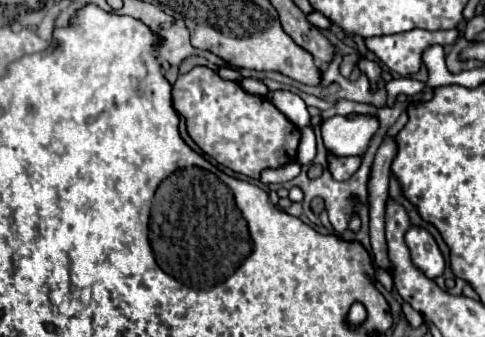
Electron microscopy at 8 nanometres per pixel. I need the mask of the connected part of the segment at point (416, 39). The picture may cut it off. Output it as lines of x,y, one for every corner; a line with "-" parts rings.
411,29
399,35
385,35
385,37
369,37
365,39
367,49
391,71
399,73
401,77
409,77
411,73
419,71
421,67
421,53
435,45
451,45
459,35
459,29
445,29
445,31
427,31
427,29

